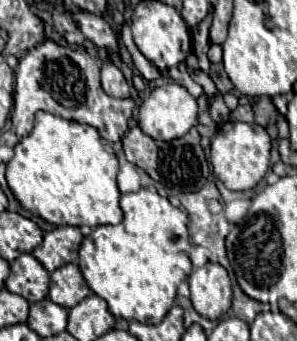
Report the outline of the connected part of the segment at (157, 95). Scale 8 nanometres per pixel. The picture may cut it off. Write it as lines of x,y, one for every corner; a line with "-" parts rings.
176,83
156,87
140,105
138,125
152,139
172,141
196,123
196,99

